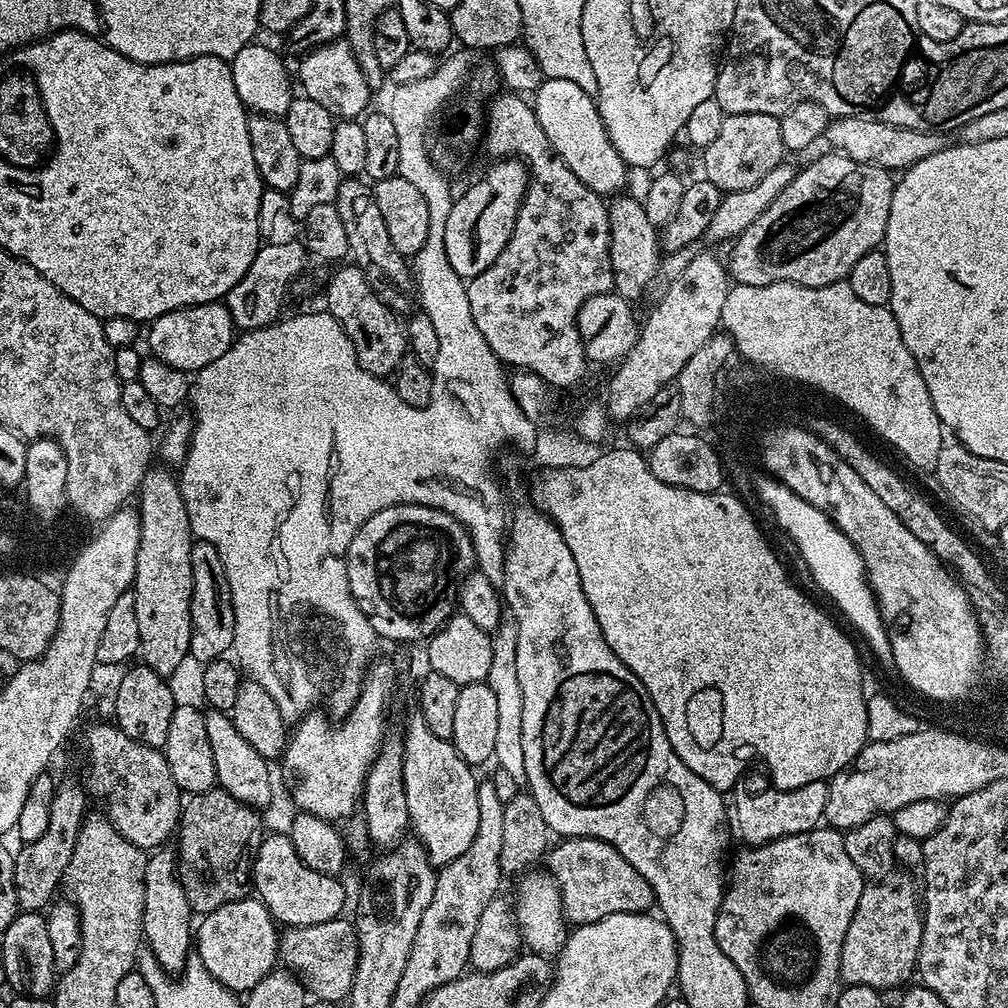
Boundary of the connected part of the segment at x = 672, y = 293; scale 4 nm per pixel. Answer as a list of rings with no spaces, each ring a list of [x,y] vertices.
[[[697,251],[696,257],[667,285],[668,288],[660,296],[660,301],[652,308],[652,313],[648,317],[643,317],[640,324],[640,336],[634,342],[634,346],[624,355],[624,359],[615,365],[616,373],[612,376],[612,381],[608,384],[608,402],[606,409],[609,417],[613,421],[627,421],[639,413],[643,413],[669,387],[679,376],[682,366],[694,358],[697,350],[702,350],[706,341],[717,335],[721,327],[722,305],[726,303],[726,294],[730,287],[730,273],[723,259],[719,260],[715,256],[715,251]]]

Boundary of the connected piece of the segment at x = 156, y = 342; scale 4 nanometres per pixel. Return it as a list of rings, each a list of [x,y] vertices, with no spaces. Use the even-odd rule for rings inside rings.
[[[217,302],[215,304],[195,304],[189,308],[179,308],[173,312],[162,314],[158,319],[151,321],[147,325],[146,336],[147,332],[148,352],[153,357],[156,357],[164,364],[168,364],[171,368],[176,368],[180,372],[195,374],[200,369],[210,366],[210,362],[222,358],[222,354],[226,354],[226,350],[232,345],[238,329],[232,323],[227,303]]]

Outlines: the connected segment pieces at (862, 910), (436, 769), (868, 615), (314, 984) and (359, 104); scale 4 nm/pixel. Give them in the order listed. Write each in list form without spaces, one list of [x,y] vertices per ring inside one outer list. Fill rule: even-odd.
[[[893,874],[882,880],[865,883],[858,910],[850,918],[846,942],[842,946],[840,979],[845,985],[857,984],[887,990],[899,984],[907,985],[916,972],[922,946],[924,913],[918,895],[918,884],[908,876]]]
[[[413,715],[408,729],[402,733],[404,742],[404,785],[406,786],[406,806],[408,822],[414,829],[424,849],[428,852],[430,862],[434,866],[443,866],[454,862],[458,854],[466,854],[470,850],[470,842],[478,834],[478,776],[475,776],[473,765],[467,764],[452,745],[451,740],[438,738],[438,734],[430,734],[430,726],[424,724],[420,715]]]
[[[767,474],[755,477],[756,495],[759,503],[764,503],[772,511],[776,524],[792,539],[794,547],[800,551],[812,580],[836,603],[836,608],[860,631],[860,636],[872,647],[872,652],[886,666],[892,664],[892,647],[888,641],[888,632],[884,628],[884,619],[880,617],[880,608],[876,605],[876,596],[868,585],[864,571],[864,560],[858,554],[854,542],[838,530],[834,521],[822,514],[806,498],[798,498],[781,480]]]
[[[337,918],[314,926],[285,927],[280,932],[279,963],[295,974],[305,989],[317,1000],[347,1001],[356,981],[358,942],[351,919]]]
[[[344,38],[335,40],[334,42],[330,42],[329,44],[324,44],[321,48],[313,48],[312,51],[303,53],[302,59],[304,60],[300,64],[300,82],[298,78],[298,84],[302,87],[303,95],[309,96],[310,98],[314,98],[314,102],[320,103],[322,106],[326,106],[326,110],[330,110],[330,114],[339,118],[340,120],[354,120],[360,117],[363,117],[365,113],[369,111],[370,105],[368,105],[368,99],[373,98],[374,92],[368,88],[366,84],[365,75],[362,74],[362,69],[358,66],[358,61],[354,58],[354,54],[350,50],[350,46]]]

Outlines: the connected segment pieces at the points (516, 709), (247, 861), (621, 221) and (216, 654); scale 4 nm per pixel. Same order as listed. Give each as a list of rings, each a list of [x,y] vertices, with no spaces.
[[[505,618],[492,636],[492,658],[487,684],[494,690],[494,698],[498,702],[498,731],[494,738],[494,764],[496,768],[506,770],[516,785],[526,781],[526,766],[522,754],[522,686],[518,686],[518,630],[516,621]]]
[[[219,786],[209,792],[189,795],[183,801],[178,839],[174,844],[178,853],[176,874],[182,882],[182,890],[186,890],[193,913],[207,914],[249,895],[252,861],[266,835],[260,816],[251,804],[238,802],[238,798],[226,794]]]
[[[620,194],[608,204],[610,218],[610,266],[612,287],[616,295],[629,302],[636,299],[657,279],[662,259],[662,240],[657,225],[646,218],[646,210],[639,199]]]
[[[203,542],[193,543],[190,566],[192,567],[192,601],[190,602],[192,633],[188,655],[193,661],[197,660],[197,665],[203,666],[209,664],[211,660],[227,657],[232,652],[234,606],[230,586],[226,582],[226,570],[214,546]]]

